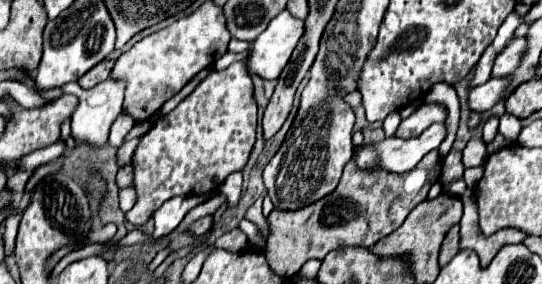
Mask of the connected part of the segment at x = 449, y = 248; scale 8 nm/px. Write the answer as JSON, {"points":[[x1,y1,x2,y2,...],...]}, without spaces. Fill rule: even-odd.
{"points":[[454,225,448,231,448,235,446,235,444,243,442,243,442,249,440,249,440,267,448,265,458,251,460,251,460,247,458,247,458,225]]}

